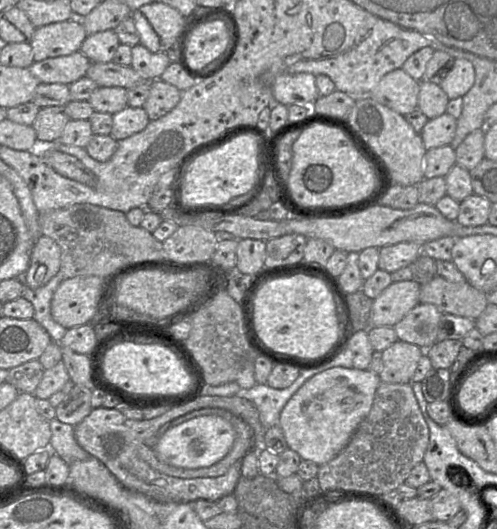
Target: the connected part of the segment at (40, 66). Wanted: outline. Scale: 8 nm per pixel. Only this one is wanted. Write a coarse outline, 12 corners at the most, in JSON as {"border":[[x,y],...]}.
{"border":[[78,51],[34,62],[39,84],[71,85],[87,76],[90,59]]}

